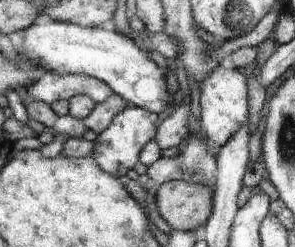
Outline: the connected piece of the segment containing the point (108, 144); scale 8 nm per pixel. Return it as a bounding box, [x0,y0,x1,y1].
[92,105,160,178]

